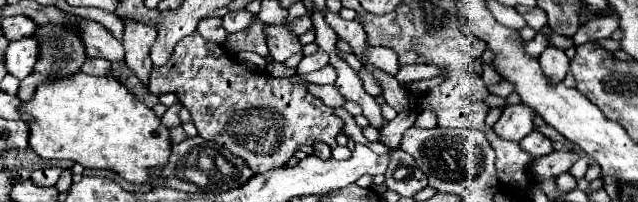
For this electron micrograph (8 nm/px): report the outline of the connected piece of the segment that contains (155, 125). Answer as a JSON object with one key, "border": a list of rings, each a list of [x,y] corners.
{"border":[[[75,73],[65,79],[47,79],[43,81],[29,101],[21,101],[19,111],[31,115],[29,123],[29,147],[43,159],[71,159],[83,167],[91,169],[111,169],[119,173],[129,183],[147,183],[149,167],[165,165],[167,155],[171,153],[171,141],[167,127],[161,125],[161,119],[145,107],[133,93],[127,91],[123,83],[109,77],[95,77],[87,73]]]}

